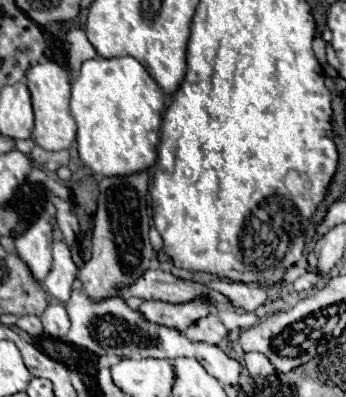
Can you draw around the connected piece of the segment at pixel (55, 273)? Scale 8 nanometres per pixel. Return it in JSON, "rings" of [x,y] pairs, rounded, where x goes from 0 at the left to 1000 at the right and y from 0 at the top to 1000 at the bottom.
{"rings":[[[162,607],[156,612],[156,662],[150,662],[139,698],[127,703],[127,723],[156,753],[197,758],[214,698],[220,698],[220,668],[202,647],[202,627],[185,607]]]}

